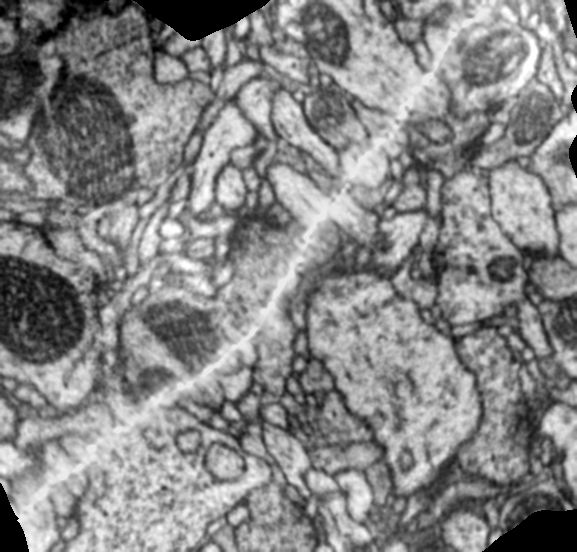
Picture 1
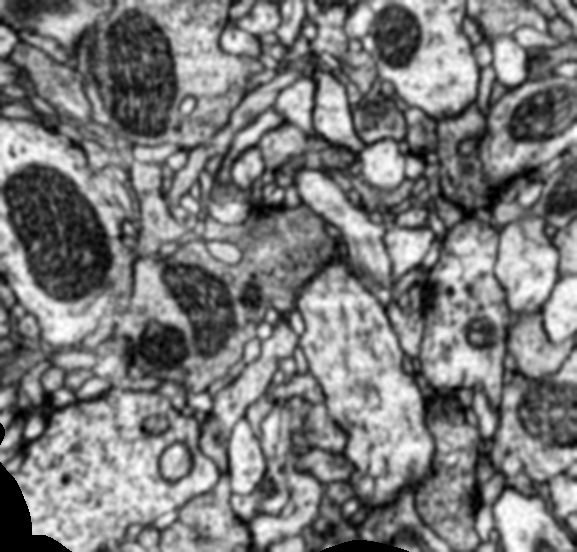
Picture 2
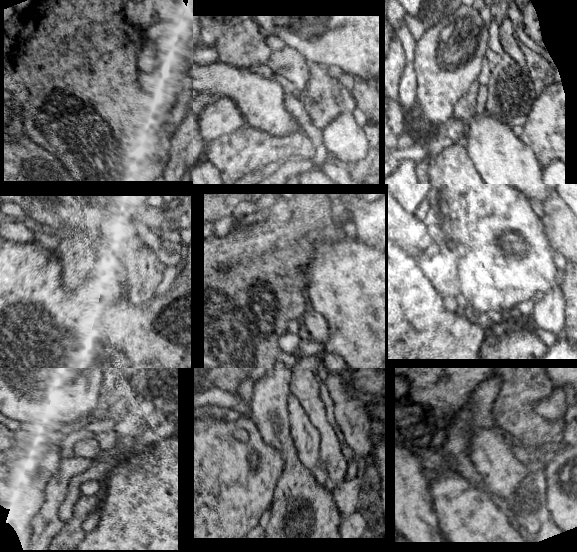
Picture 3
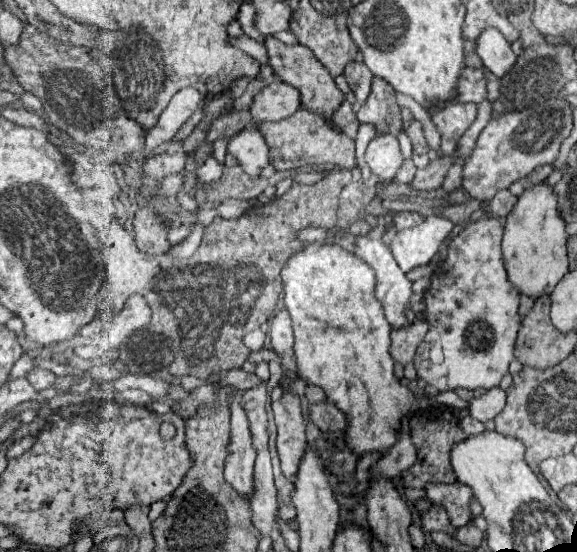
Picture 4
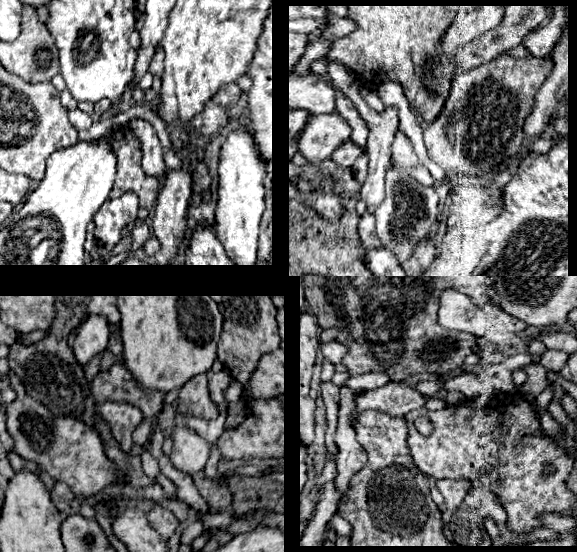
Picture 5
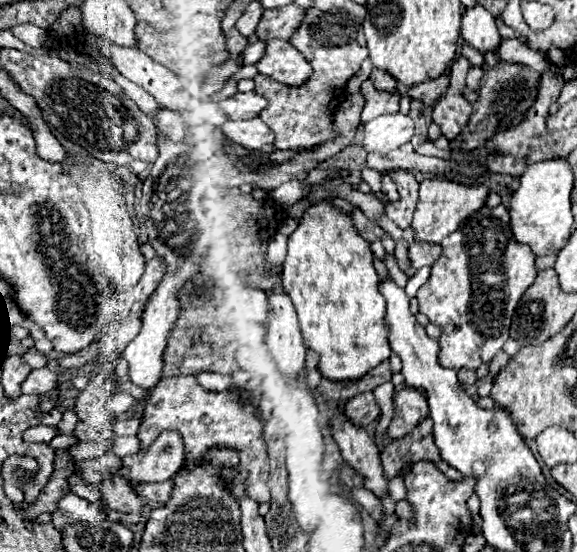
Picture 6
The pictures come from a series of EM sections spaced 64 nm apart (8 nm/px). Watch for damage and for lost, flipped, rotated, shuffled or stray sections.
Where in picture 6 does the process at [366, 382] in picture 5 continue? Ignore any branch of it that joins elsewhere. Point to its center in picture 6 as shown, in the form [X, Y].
[210, 381]

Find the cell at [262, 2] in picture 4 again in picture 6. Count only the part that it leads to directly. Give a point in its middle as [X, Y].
[282, 24]

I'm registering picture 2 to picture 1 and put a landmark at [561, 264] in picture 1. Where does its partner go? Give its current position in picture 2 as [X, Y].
[539, 342]

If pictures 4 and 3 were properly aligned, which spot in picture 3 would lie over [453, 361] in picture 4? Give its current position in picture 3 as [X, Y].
[498, 278]

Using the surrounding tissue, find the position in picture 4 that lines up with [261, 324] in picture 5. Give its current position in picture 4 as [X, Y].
[311, 19]

